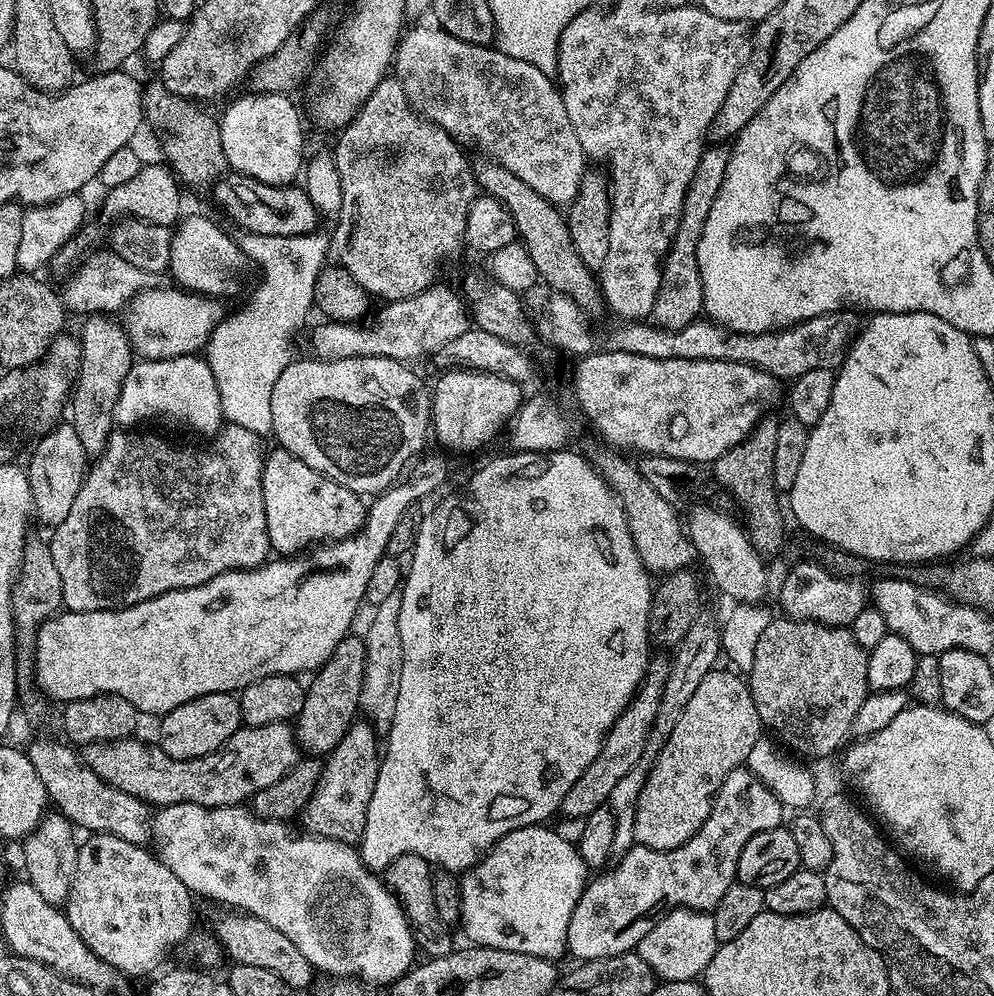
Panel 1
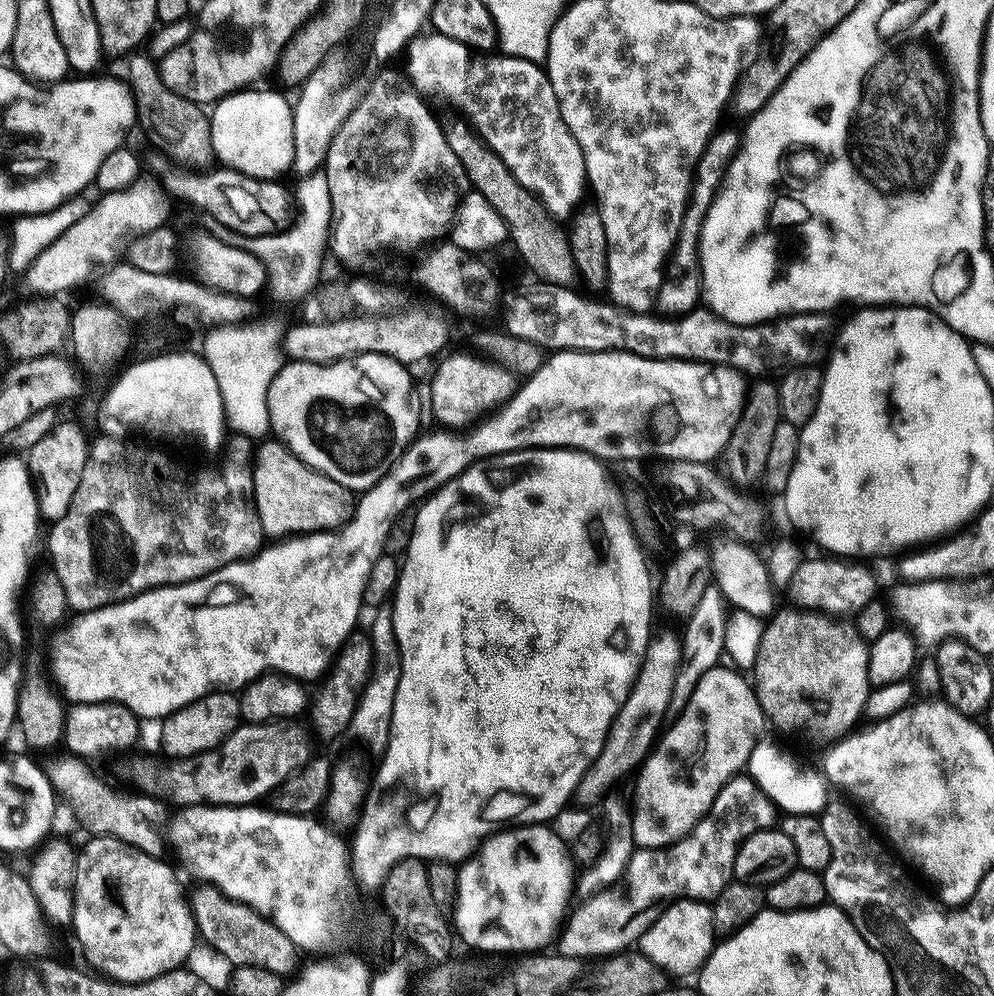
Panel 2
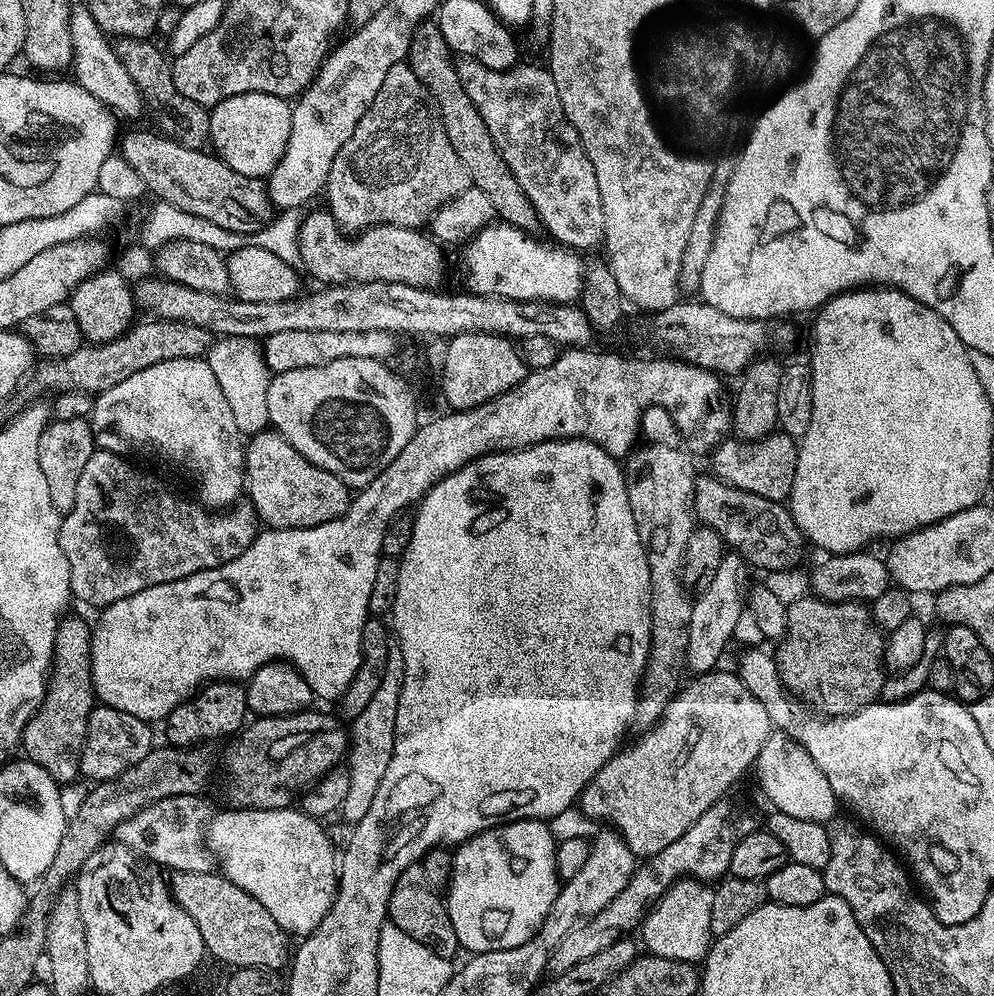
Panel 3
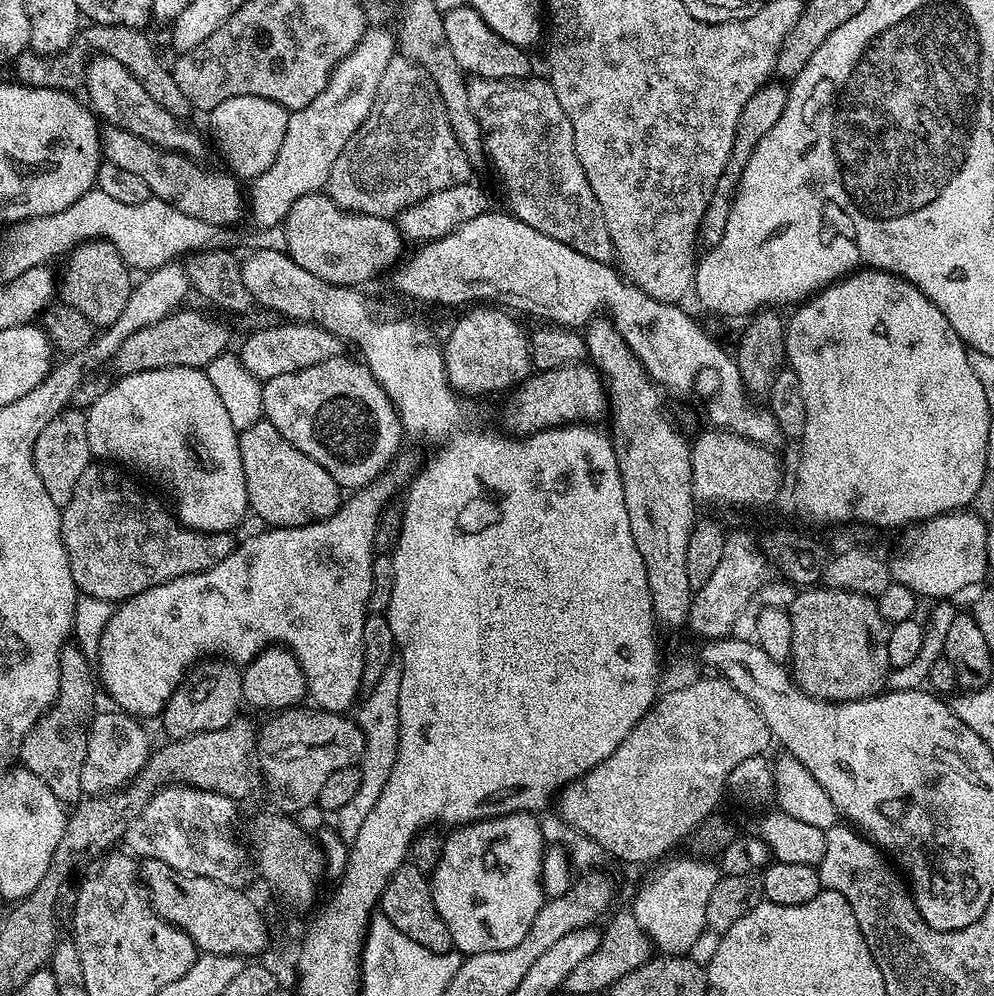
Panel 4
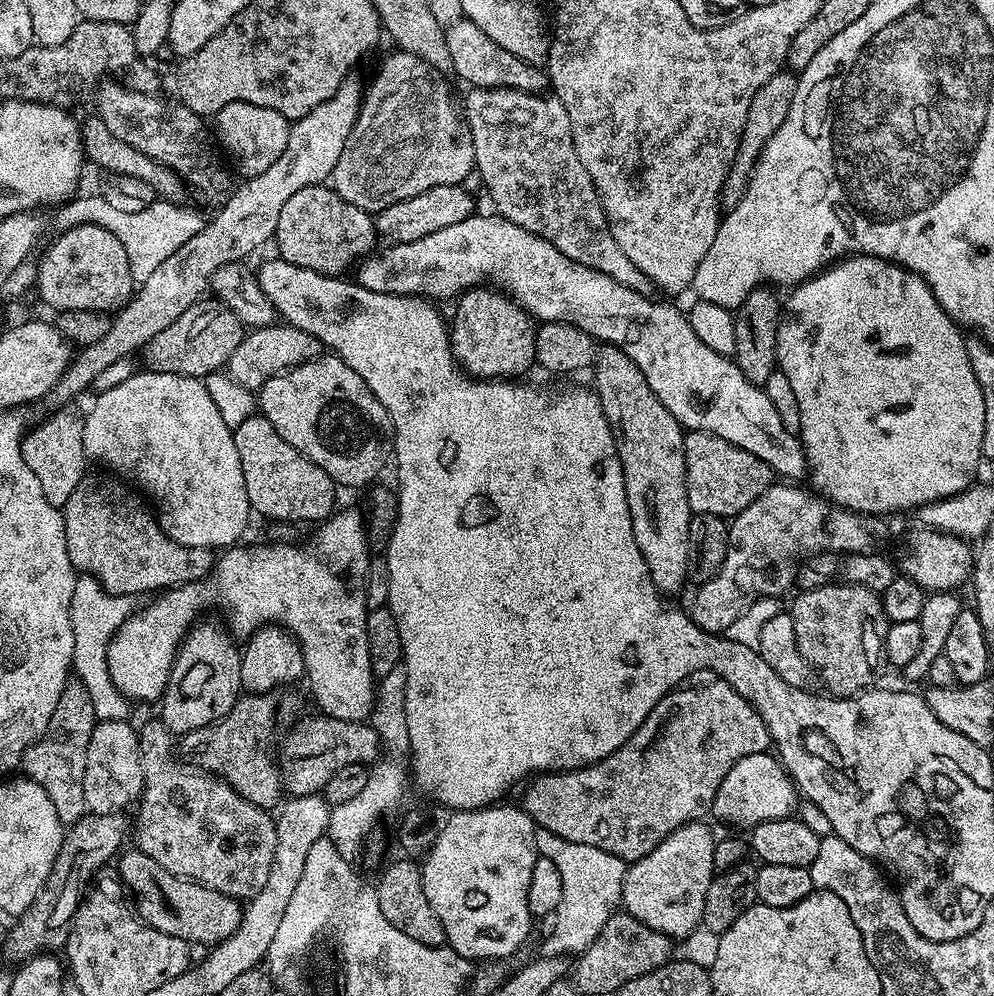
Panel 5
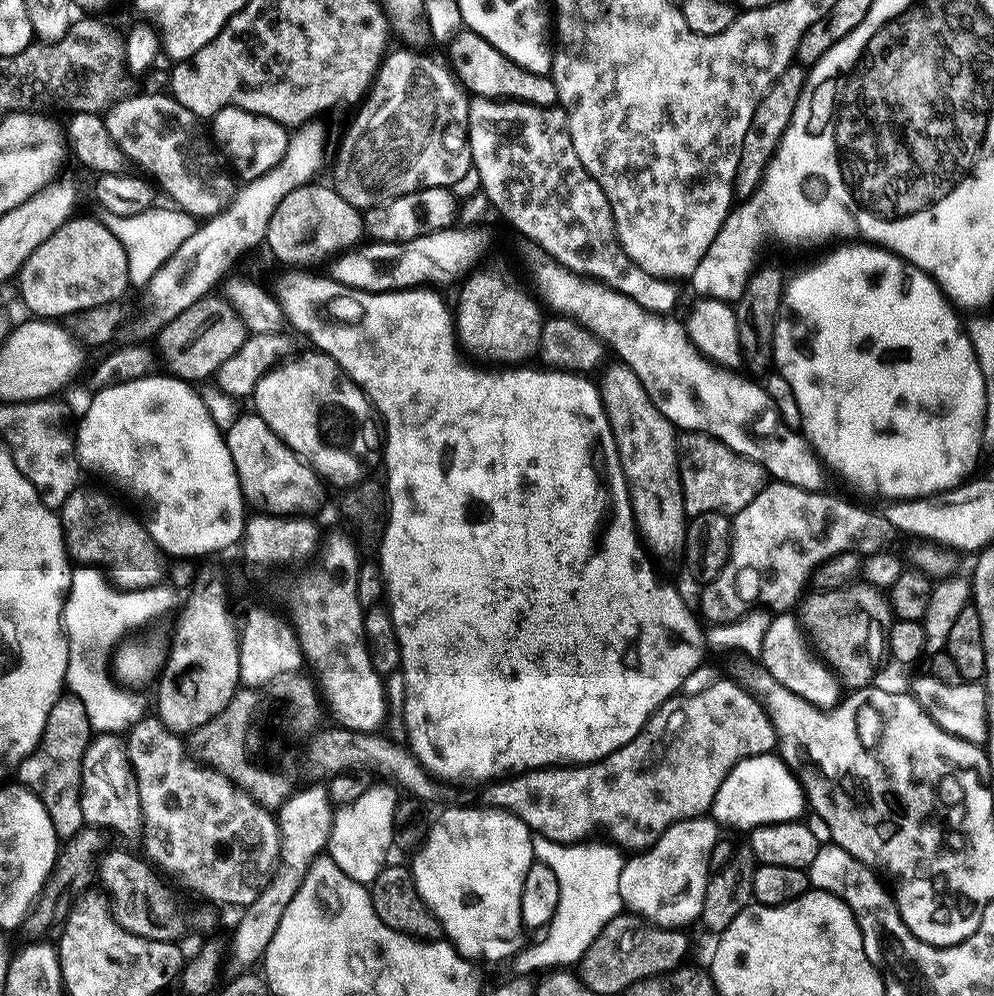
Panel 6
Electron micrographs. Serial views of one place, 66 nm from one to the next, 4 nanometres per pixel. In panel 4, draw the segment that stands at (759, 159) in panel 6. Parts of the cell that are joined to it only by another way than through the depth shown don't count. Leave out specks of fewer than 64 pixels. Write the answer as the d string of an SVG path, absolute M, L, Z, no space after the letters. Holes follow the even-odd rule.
M769 82L746 101L746 107L738 118L738 130L734 134L734 146L730 146L730 158L726 158L726 170L722 170L718 178L718 186L714 186L714 194L710 194L710 206L706 206L706 214L700 223L699 243L711 246L722 242L722 234L726 231L726 221L730 219L730 210L736 197L736 191L742 178L742 170L746 170L746 162L750 162L750 154L754 154L754 146L766 138L766 133L774 127L774 122L782 118L782 110L788 101L788 88L780 82Z

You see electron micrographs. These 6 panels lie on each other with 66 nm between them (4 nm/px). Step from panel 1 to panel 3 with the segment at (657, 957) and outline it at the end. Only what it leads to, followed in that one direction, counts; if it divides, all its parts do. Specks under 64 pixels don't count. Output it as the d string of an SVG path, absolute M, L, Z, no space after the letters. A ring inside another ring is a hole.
M691 878L677 880L660 895L638 929L639 939L653 956L696 964L708 955L714 939L710 930L710 906L714 906L714 891L707 883Z

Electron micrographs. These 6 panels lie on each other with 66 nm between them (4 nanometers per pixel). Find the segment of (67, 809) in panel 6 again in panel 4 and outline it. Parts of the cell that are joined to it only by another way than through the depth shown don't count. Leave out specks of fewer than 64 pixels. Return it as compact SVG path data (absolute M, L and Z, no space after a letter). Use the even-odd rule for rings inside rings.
M65 643L64 649L60 651L60 685L56 701L44 713L43 718L32 727L30 734L26 734L20 747L19 763L38 778L42 778L42 782L50 786L54 798L58 798L65 806L75 805L82 796L82 766L86 766L88 731L92 725L92 718L98 711L96 688L98 692L98 684L94 679L93 661L75 643Z

